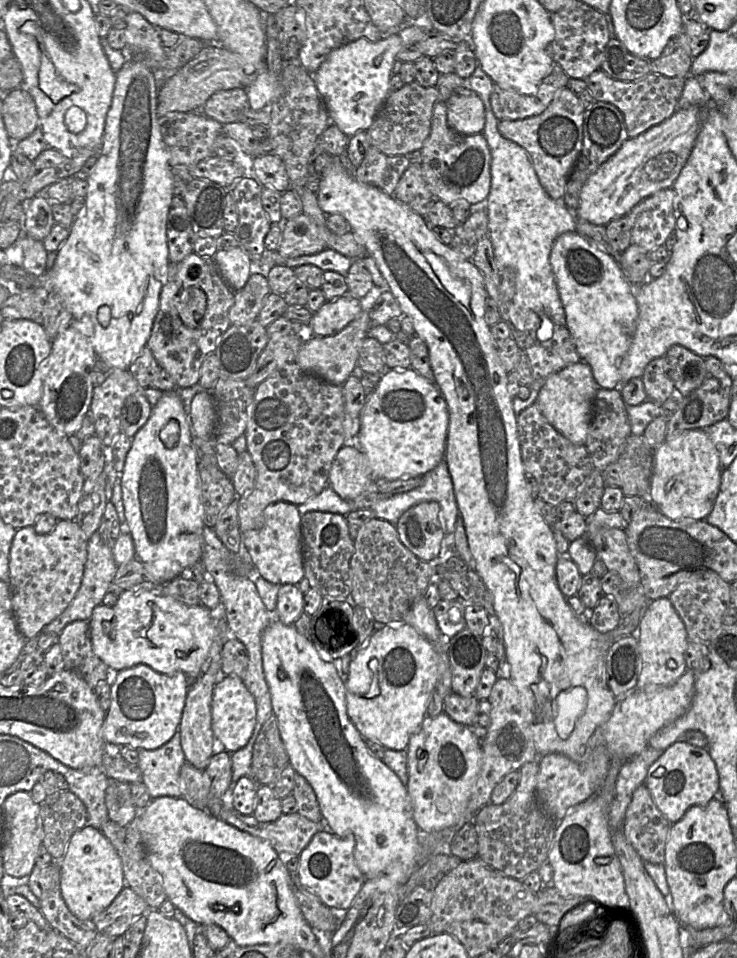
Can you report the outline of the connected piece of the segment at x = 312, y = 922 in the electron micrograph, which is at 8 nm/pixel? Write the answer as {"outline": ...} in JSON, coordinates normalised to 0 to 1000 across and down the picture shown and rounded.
{"outline":[[[395,912],[395,926],[403,944],[423,970],[453,974],[468,958],[468,951],[450,951],[430,934],[408,924],[403,912]]]}

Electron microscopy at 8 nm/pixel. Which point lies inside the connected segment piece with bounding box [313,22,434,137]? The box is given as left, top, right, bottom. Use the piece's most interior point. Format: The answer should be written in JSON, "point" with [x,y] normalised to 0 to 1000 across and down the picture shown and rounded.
{"point":[479,85]}

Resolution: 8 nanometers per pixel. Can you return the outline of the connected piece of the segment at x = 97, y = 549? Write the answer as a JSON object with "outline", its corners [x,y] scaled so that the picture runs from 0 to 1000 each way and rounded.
{"outline":[[[133,551],[119,564],[118,585],[107,616],[87,639],[61,653],[56,661],[81,663],[88,653],[96,649],[104,647],[121,648],[128,635],[138,629],[141,622],[148,618],[148,613],[153,608],[160,591],[155,585],[152,573],[138,565]]]}

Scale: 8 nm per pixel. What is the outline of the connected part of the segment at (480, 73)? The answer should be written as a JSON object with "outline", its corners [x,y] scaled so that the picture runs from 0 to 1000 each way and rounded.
{"outline":[[[649,68],[636,80],[634,90],[649,98],[658,113],[658,133],[654,140],[659,144],[666,159],[666,195],[657,216],[662,224],[662,246],[670,260],[676,281],[677,283],[692,281],[697,286],[699,308],[695,315],[704,331],[710,334],[711,341],[718,325],[729,327],[734,334],[745,332],[752,338],[768,341],[767,324],[749,283],[746,264],[757,246],[767,242],[783,242],[782,223],[764,210],[752,209],[742,203],[733,192],[715,158],[678,140],[676,136],[678,125],[672,121],[665,106],[670,85],[655,74],[653,69]]]}

